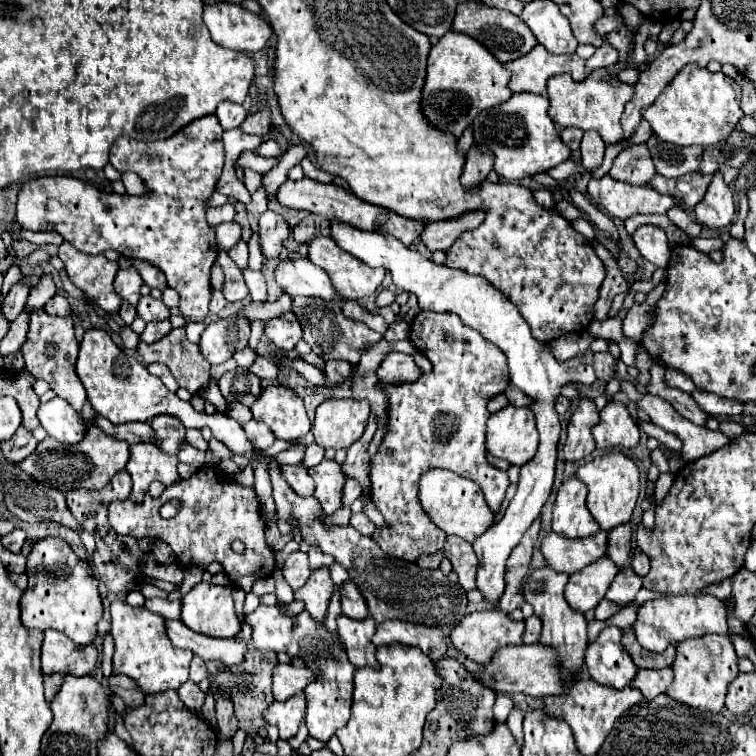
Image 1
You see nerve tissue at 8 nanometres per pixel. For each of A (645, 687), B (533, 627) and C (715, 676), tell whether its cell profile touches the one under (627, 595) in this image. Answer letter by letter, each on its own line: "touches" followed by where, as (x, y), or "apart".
A: apart
B: apart
C: apart

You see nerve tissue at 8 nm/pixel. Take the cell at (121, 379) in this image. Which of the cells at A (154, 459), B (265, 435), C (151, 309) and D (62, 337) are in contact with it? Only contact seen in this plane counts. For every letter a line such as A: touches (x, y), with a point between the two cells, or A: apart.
A: apart
B: touches (247, 437)
C: apart
D: touches (77, 374)

